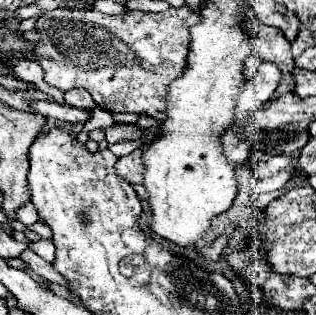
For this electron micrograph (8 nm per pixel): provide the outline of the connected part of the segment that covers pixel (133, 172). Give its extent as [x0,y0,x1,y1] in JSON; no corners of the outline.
[116,150,144,184]

